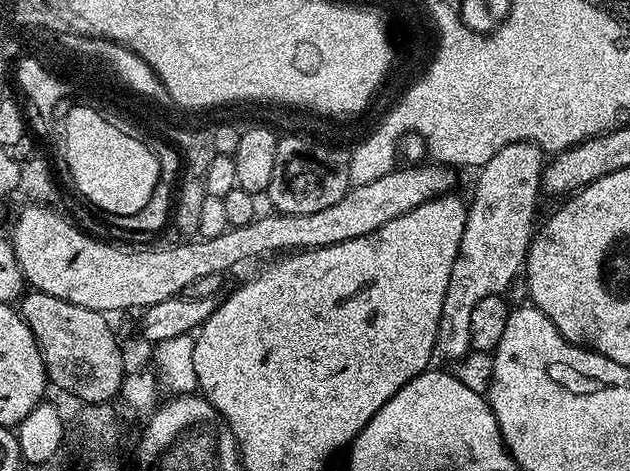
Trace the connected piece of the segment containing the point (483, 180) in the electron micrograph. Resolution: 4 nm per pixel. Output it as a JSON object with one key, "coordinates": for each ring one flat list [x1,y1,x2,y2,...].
{"coordinates":[[516,141,511,143,507,147,503,147,503,151,499,151,495,155,491,155,491,159,486,165,480,166,479,172,481,173,477,177,477,186,473,189,473,198,468,198,467,208,465,211,465,226,463,227,463,239,459,243,459,251,457,252,457,258,455,263,451,267,451,275,449,276,449,282,445,288,445,294,443,295,443,311,441,312,441,318,439,319,439,331,437,332,437,347,436,352,441,353,445,357,458,357,458,359,464,359,473,349,471,343,471,315,474,308,479,303,479,299,487,299,487,295,495,295,496,293,504,294,505,288,512,283,513,280,518,280,519,274,525,267,525,256,529,254,529,244,533,242,533,235,535,232,535,221,533,225,533,216,537,213,537,193,542,190,541,188,541,171,543,168,543,151,534,145,531,141]]}

